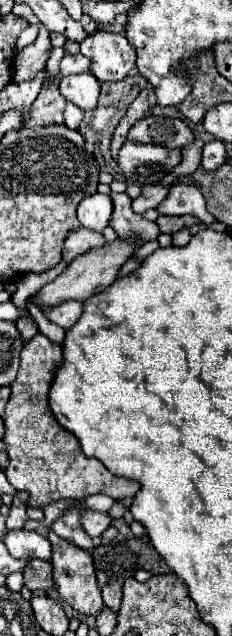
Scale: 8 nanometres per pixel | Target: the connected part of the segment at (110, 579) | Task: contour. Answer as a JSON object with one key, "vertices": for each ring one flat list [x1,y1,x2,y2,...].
{"vertices":[[127,539,121,543,109,543,109,545,99,545,93,551,93,561,95,561,95,571,97,571,97,583,99,589,103,593,103,601,107,607,111,607,113,611,119,609,121,603,121,585,127,577,133,577,139,569,147,569,155,575,159,573,171,573,171,569,167,567,167,563,159,557,159,553,155,551,155,547,151,543,145,543,141,539]]}

